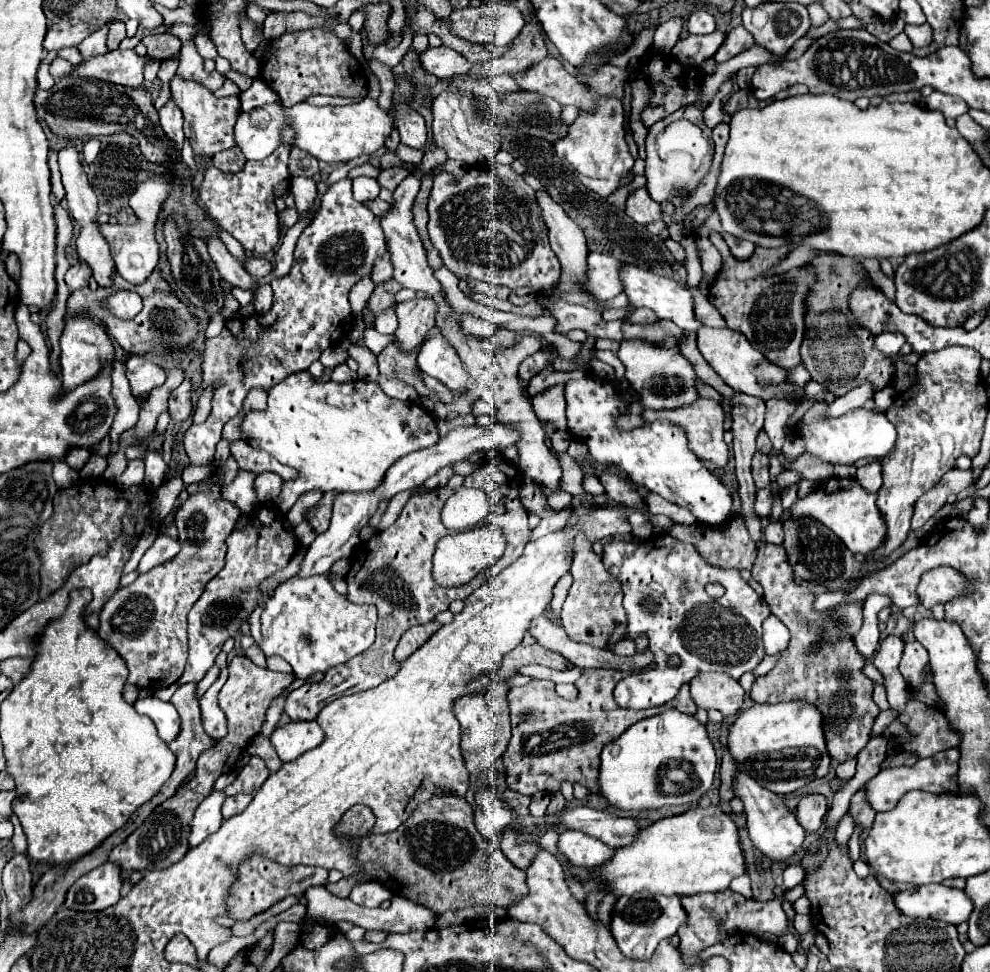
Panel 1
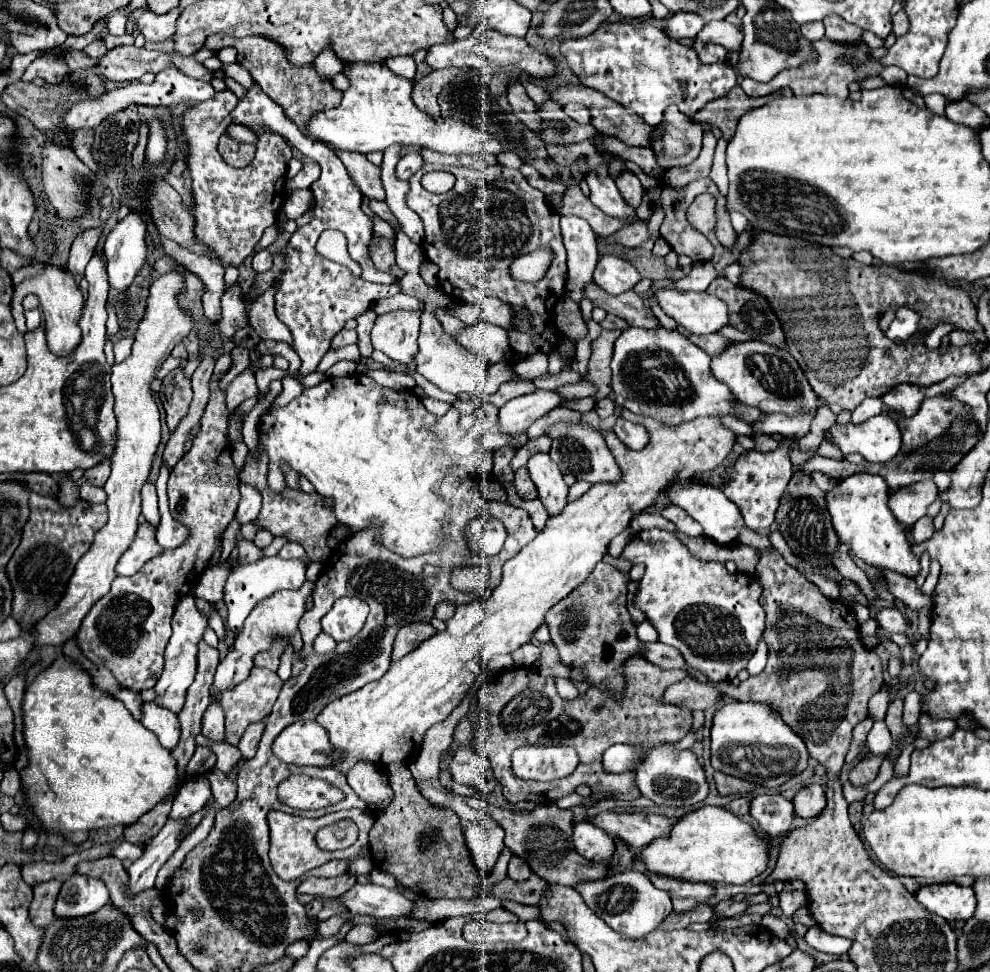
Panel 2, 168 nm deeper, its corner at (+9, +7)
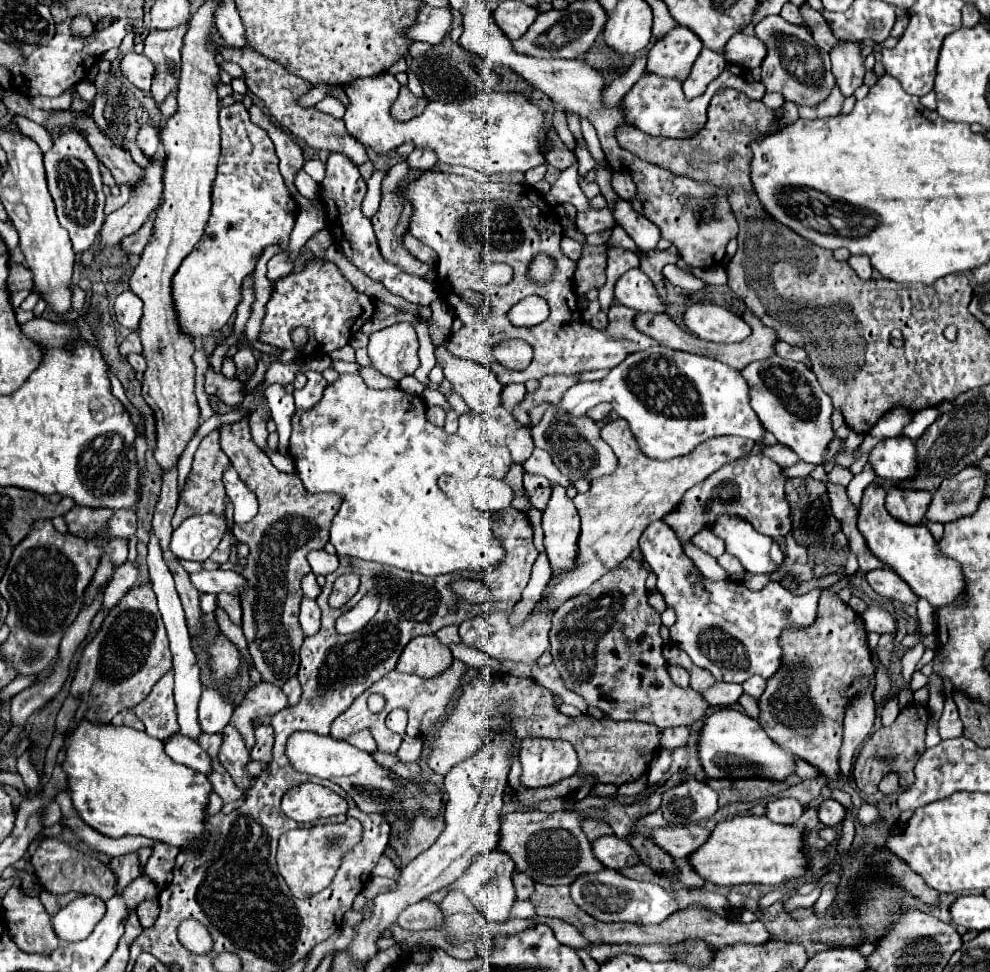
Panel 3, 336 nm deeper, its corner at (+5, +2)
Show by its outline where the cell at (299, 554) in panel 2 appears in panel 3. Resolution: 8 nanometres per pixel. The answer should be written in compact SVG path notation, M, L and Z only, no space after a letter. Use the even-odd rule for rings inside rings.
M308 573L308 575L302 579L302 591L304 591L306 597L312 597L312 599L318 597L320 587L316 587L316 575L314 575L314 573Z

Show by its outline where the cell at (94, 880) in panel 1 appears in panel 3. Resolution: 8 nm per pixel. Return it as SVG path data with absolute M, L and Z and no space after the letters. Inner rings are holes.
M80 895L62 907L54 919L52 927L62 941L82 941L92 933L98 921L104 917L106 905L96 895Z

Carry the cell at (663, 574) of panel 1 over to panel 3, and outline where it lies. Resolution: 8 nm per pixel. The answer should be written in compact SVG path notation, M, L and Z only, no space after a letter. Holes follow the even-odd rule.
M654 521L646 527L646 531L640 537L640 551L644 561L658 575L658 591L664 597L666 607L676 611L676 623L670 627L672 643L678 649L686 651L688 655L694 655L694 665L708 669L718 681L742 683L750 675L762 675L764 679L768 679L780 667L780 647L778 647L780 631L786 625L796 627L810 625L816 617L816 603L820 597L820 589L812 589L806 595L792 595L776 581L770 581L762 591L750 591L742 581L706 579L698 571L694 561L684 555L676 533L672 533L672 527L668 527L664 521ZM784 609L790 609L790 613L786 615Z

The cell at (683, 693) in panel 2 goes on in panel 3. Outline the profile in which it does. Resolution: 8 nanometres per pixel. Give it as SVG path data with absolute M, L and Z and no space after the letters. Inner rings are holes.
M626 559L626 565L608 571L600 581L596 581L590 589L590 595L568 599L552 617L550 653L564 683L572 691L582 695L590 707L598 707L606 717L612 717L616 721L646 721L658 725L660 729L692 725L706 715L706 709L710 705L698 691L680 689L670 681L662 657L662 639L658 633L662 621L660 613L648 605L648 591L644 587L646 577L648 571L638 561Z

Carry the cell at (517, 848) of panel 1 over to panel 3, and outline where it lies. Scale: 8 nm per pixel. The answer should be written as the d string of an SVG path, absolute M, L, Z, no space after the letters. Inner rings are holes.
M514 871L514 875L512 875L512 881L514 881L514 887L516 887L516 899L522 899L522 901L526 901L526 899L532 895L534 881L532 881L528 875L520 873L520 871Z

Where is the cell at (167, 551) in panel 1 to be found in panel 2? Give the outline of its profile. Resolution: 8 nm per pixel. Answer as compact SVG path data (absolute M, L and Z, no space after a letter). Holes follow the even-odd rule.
M166 496L160 498L160 514L162 514L162 520L160 520L160 526L156 530L156 542L164 550L178 548L188 538L188 526L176 522L170 516L170 510L168 510L168 504L166 504Z

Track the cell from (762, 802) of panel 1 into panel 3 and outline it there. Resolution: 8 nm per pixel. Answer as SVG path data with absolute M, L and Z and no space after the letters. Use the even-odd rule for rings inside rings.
M774 799L766 803L766 817L774 823L782 823L782 825L792 825L798 821L798 817L802 815L804 807L796 801L796 799Z

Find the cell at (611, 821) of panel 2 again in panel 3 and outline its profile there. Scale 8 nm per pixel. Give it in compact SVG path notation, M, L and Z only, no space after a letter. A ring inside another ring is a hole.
M668 825L668 827L658 827L648 833L648 837L660 845L672 859L684 861L692 849L698 849L706 837L708 829L702 829L698 825Z

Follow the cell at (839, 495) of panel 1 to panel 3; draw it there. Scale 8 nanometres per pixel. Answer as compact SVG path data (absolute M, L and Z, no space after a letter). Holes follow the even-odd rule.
M868 485L864 489L860 511L858 511L858 529L866 539L868 549L892 571L896 571L918 597L924 597L930 601L932 607L948 605L962 597L964 577L956 561L944 557L936 551L936 541L930 535L930 531L924 525L904 525L902 521L896 521L884 507L886 489L878 485Z

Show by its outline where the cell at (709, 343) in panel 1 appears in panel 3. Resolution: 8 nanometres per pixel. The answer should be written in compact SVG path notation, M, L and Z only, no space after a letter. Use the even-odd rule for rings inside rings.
M772 355L764 361L752 361L740 371L740 375L750 387L750 405L766 431L774 433L780 443L794 449L802 461L814 465L824 463L824 451L834 439L830 425L834 407L830 397L820 389L820 383L810 367Z

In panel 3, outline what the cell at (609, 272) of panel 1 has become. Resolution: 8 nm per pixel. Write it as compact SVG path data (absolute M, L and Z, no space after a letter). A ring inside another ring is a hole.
M630 269L616 281L614 299L616 303L634 311L666 311L666 307L658 301L658 293L652 281L640 269Z

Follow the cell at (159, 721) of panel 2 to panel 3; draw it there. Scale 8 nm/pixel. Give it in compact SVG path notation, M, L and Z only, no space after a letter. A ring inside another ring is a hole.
M174 733L168 739L164 739L164 749L176 763L182 763L204 775L208 775L212 771L208 755L204 753L204 749L200 749L198 741L190 739L182 733Z

